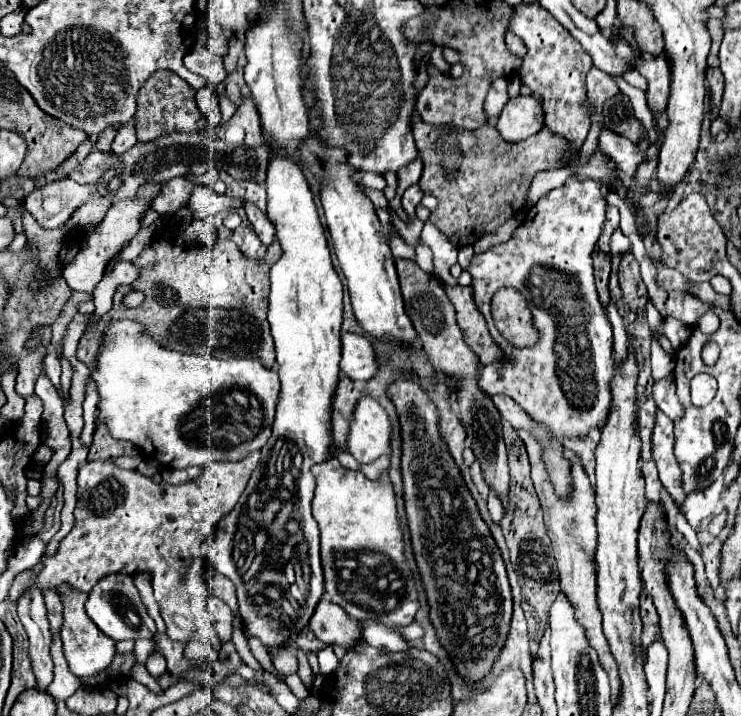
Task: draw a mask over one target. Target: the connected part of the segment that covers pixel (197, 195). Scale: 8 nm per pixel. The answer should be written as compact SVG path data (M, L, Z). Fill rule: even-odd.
M196 184L188 202L188 208L192 210L194 218L206 218L206 216L214 216L218 212L229 208L243 207L244 202L238 198L226 195L216 194L210 186L204 184Z

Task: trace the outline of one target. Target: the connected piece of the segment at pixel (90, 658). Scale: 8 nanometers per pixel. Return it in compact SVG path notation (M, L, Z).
M68 592L68 596L64 596L64 624L60 630L60 638L64 644L64 656L68 660L68 666L70 666L72 674L76 674L80 678L98 676L112 662L112 656L116 654L114 640L104 636L104 632L100 632L96 628L96 624L92 624L92 620L88 620L88 616L84 612L86 598L88 596L80 594L80 592Z

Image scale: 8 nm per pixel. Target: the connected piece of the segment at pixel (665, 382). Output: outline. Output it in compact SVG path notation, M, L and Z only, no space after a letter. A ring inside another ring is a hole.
M666 376L662 380L656 380L654 382L654 388L652 388L652 396L654 396L654 402L656 406L670 418L670 420L678 420L680 418L680 402L678 402L678 396L676 396L676 386L674 386L674 376Z

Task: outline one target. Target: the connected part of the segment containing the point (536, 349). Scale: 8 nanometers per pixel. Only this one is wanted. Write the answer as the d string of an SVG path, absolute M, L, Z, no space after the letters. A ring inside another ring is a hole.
M570 178L558 190L552 190L532 206L530 214L516 228L516 232L508 242L496 244L482 254L474 254L468 266L468 272L474 278L472 288L474 288L476 306L484 314L492 338L498 342L504 356L508 356L498 364L486 364L482 368L480 388L484 388L484 392L488 392L490 396L506 394L514 398L532 418L548 424L548 428L552 428L552 432L556 432L560 440L586 438L590 430L602 428L612 406L612 390L610 390L610 382L614 376L612 326L606 308L598 298L596 284L594 284L594 268L592 268L592 250L602 234L606 206L608 202L602 194L602 186L596 180L588 178L578 182L578 178ZM506 286L514 286L516 290L520 290L530 304L534 326L540 330L540 340L532 348L510 346L492 322L492 312L490 312L492 296L498 288L506 288Z

